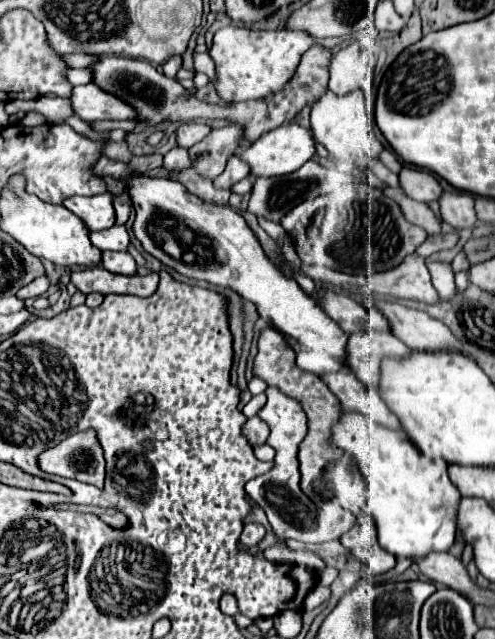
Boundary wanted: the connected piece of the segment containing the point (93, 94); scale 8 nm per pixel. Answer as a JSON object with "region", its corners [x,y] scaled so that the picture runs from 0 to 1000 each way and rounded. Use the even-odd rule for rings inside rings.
{"region":[[[192,131],[158,133],[147,138],[143,163],[156,182],[176,191],[188,188],[265,188],[277,191],[277,172],[269,166],[253,166],[244,153],[228,153],[212,147]]]}

